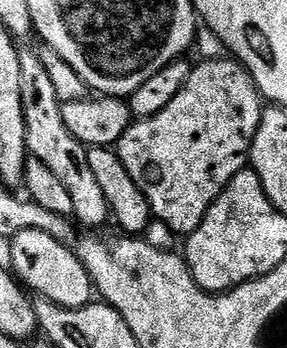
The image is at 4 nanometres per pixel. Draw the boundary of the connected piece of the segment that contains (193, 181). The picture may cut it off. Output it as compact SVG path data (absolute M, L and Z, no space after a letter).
M232 58L205 59L193 67L184 87L156 116L137 119L122 134L118 155L130 178L146 194L153 217L172 232L198 230L222 190L249 163L252 139L260 125L262 97L243 64Z

